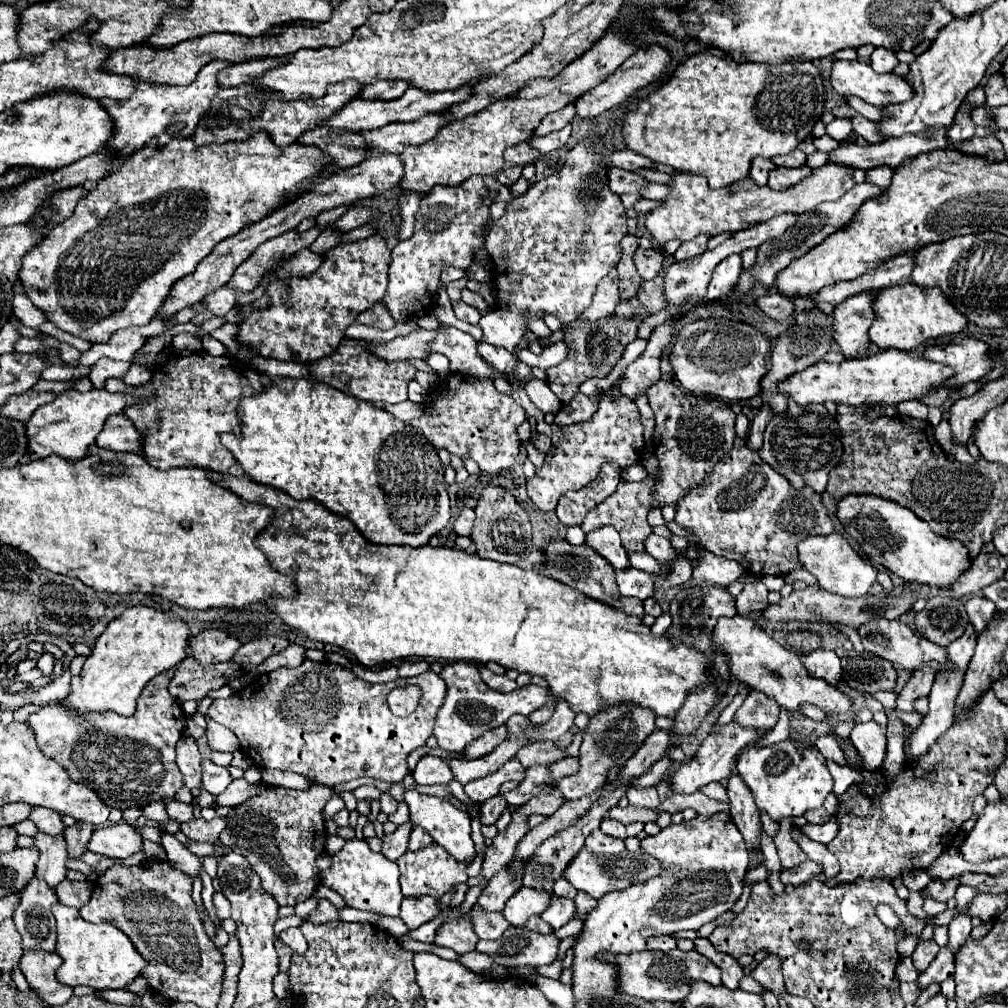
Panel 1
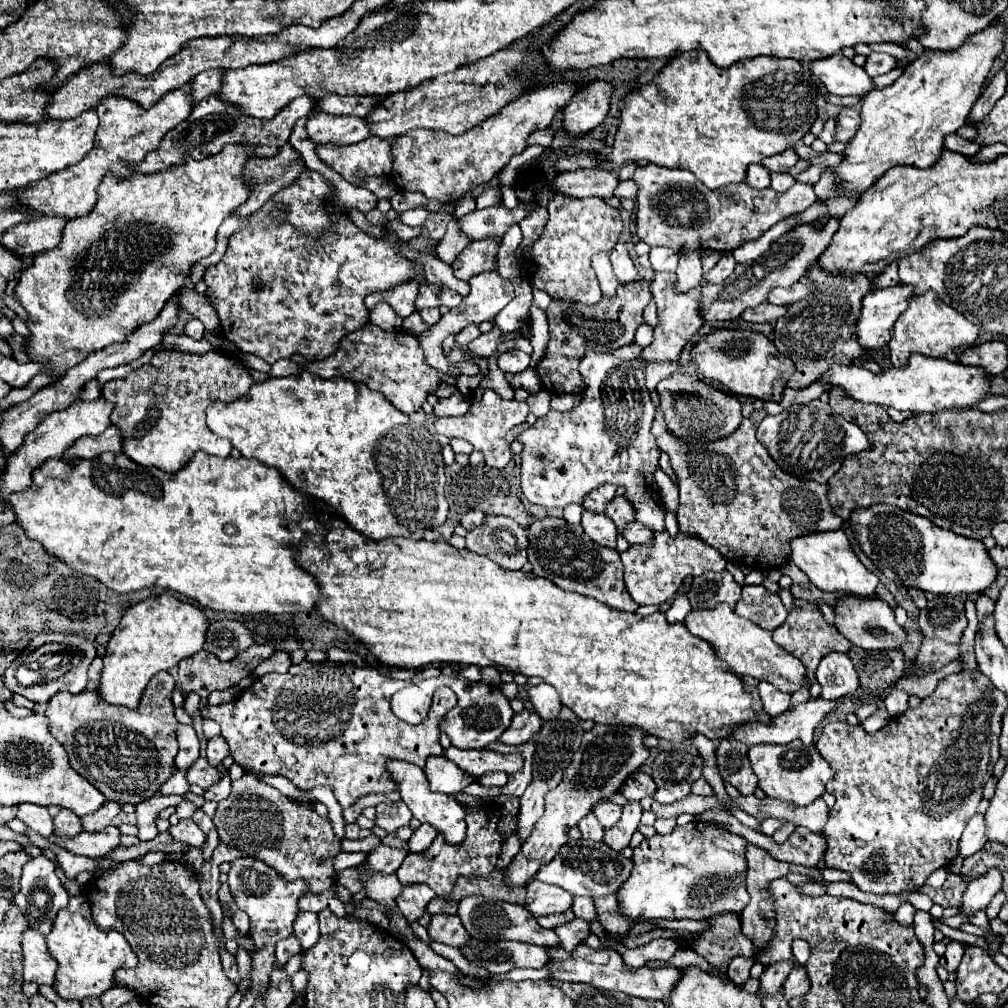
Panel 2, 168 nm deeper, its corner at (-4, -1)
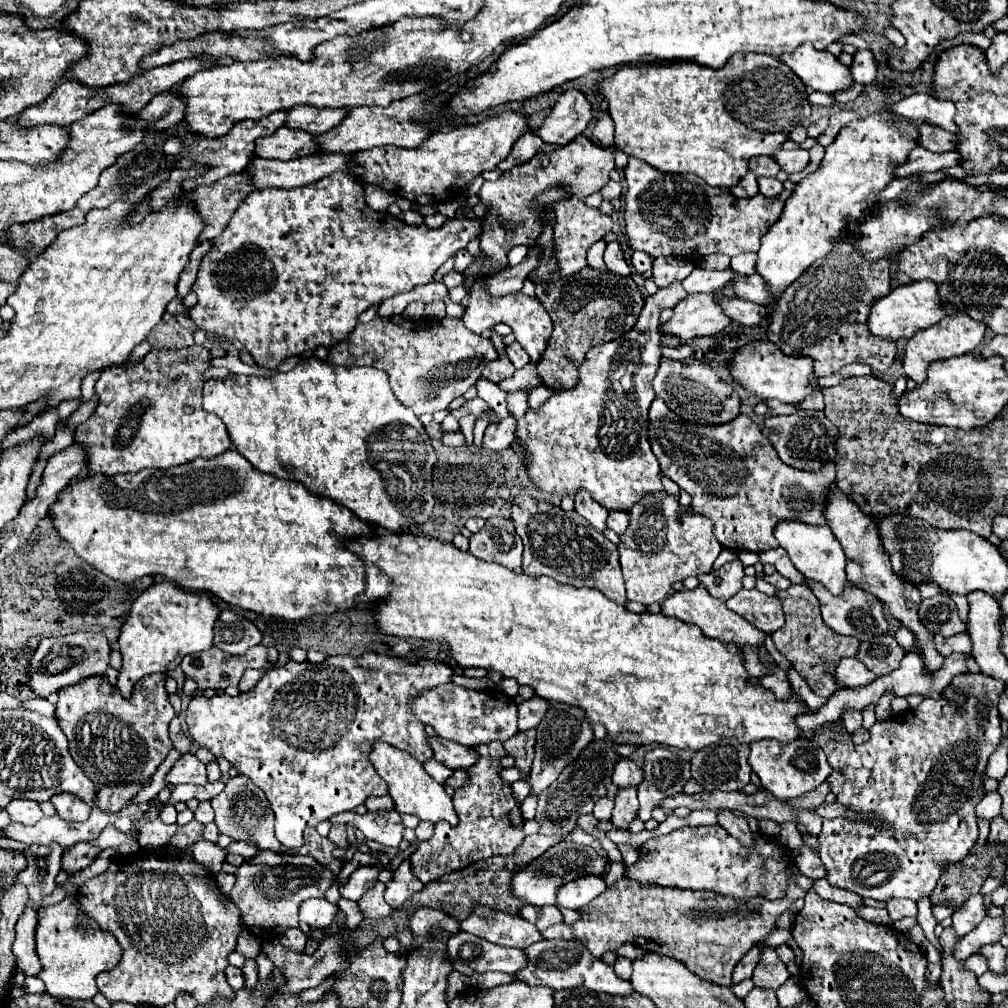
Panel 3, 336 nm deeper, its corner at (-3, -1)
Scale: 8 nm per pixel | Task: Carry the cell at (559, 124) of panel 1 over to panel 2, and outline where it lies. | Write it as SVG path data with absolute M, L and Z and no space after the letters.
M546 127L546 129L542 129L542 131L534 131L534 133L528 137L528 145L538 143L538 145L544 145L544 147L550 147L550 143L554 141L554 135L556 135L556 129L554 129L554 127Z

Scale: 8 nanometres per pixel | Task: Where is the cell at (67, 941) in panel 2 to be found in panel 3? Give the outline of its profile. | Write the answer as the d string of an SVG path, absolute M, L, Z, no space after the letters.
M67 895L59 905L39 911L35 933L35 951L41 961L39 979L45 983L47 993L55 999L93 999L97 995L95 977L101 971L113 969L121 961L121 947L117 939L101 931L99 925L81 913L77 899Z

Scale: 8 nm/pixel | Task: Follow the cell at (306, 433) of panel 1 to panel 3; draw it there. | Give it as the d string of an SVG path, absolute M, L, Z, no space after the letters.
M307 357L307 359L299 361L295 365L295 369L291 369L289 373L277 373L275 377L273 375L271 377L259 377L259 375L235 375L235 373L231 373L223 379L209 379L205 383L203 409L209 411L209 413L215 413L225 423L235 449L239 453L243 453L253 467L257 467L265 473L271 473L275 477L281 477L281 479L297 481L297 483L305 485L305 489L309 493L319 495L319 497L329 497L335 503L351 509L363 521L377 523L379 527L385 527L385 529L397 533L403 525L421 525L421 523L429 521L429 517L431 517L431 511L433 511L433 505L435 505L435 497L431 493L431 469L437 461L435 449L433 449L431 439L425 433L421 421L417 419L417 415L411 409L405 409L397 401L397 397L393 395L393 391L389 387L389 375L381 369L357 367L357 365L355 367L341 367L341 365L333 365L329 361L323 361L323 359Z

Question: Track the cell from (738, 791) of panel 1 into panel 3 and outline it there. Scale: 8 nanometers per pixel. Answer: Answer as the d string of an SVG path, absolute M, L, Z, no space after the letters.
M733 739L719 741L717 745L709 745L693 755L691 775L707 791L715 791L715 789L741 791L749 783L749 777L751 777L751 767L747 763L747 755L749 755L749 745L733 741Z

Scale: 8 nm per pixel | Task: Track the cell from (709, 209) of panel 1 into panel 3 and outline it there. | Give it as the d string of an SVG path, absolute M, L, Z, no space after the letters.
M629 157L623 173L627 181L623 219L629 245L653 259L661 255L701 259L717 251L729 257L755 253L759 239L779 219L783 201L789 197L789 191L783 191L783 197L773 199L765 199L761 193L751 199L735 199L727 189L709 187L693 173L661 173L635 157Z

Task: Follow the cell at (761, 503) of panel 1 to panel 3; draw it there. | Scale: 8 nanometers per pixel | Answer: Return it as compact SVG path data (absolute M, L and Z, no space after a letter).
M655 397L655 401L649 407L647 431L661 473L671 477L681 489L685 489L693 497L691 503L693 509L697 509L699 513L707 513L707 517L715 525L713 533L717 541L725 545L725 549L731 549L735 553L739 553L741 549L761 553L779 547L777 539L773 537L773 527L781 519L825 525L825 517L821 511L825 505L827 487L831 481L835 481L835 461L827 461L823 469L819 469L817 473L793 469L777 457L777 451L773 449L769 439L761 433L759 425L755 425L747 415L739 415L725 425L695 425L677 417L659 397Z

